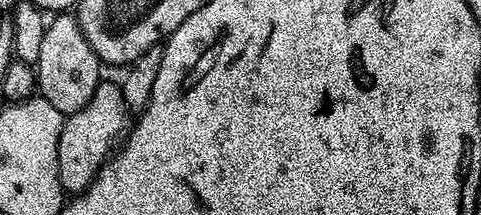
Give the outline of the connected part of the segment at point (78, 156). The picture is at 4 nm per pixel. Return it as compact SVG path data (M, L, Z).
M102 82L95 94L91 94L91 102L87 102L83 110L64 117L55 153L55 180L60 191L62 188L68 194L86 192L130 127L131 113L127 102L123 100L120 83Z

